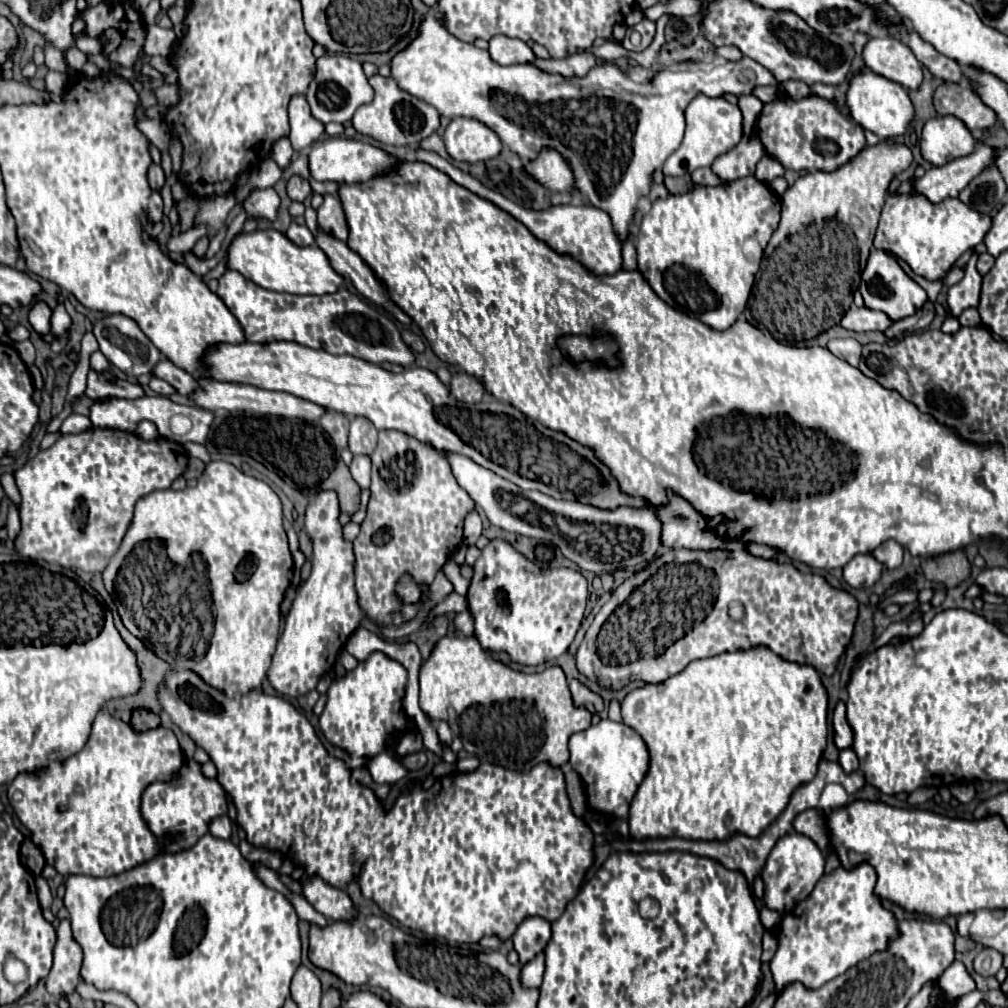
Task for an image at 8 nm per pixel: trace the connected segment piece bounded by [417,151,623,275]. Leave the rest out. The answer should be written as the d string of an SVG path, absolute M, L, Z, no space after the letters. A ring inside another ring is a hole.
M417 151L417 159L423 163L433 165L435 169L447 173L455 183L459 183L461 187L477 193L483 199L489 199L491 203L495 203L499 209L507 211L509 215L513 215L517 221L521 221L539 241L547 243L549 247L553 247L553 251L557 251L559 255L569 255L573 259L577 259L587 271L595 273L595 275L613 275L621 269L621 241L617 239L617 235L613 233L613 225L611 219L605 211L589 207L589 205L557 205L557 207L549 207L545 211L533 211L533 209L525 209L509 199L505 199L501 193L495 193L491 189L487 189L485 185L481 185L475 177L471 177L469 173L463 173L461 169L453 167L449 161L441 159L437 153L431 151Z

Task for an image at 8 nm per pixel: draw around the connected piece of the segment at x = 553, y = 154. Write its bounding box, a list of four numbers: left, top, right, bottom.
[525,149,573,193]

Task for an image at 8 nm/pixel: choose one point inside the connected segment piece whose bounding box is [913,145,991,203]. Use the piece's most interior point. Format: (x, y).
(938, 183)

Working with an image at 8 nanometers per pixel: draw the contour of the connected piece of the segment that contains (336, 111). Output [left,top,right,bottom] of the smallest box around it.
[305,55,373,123]

